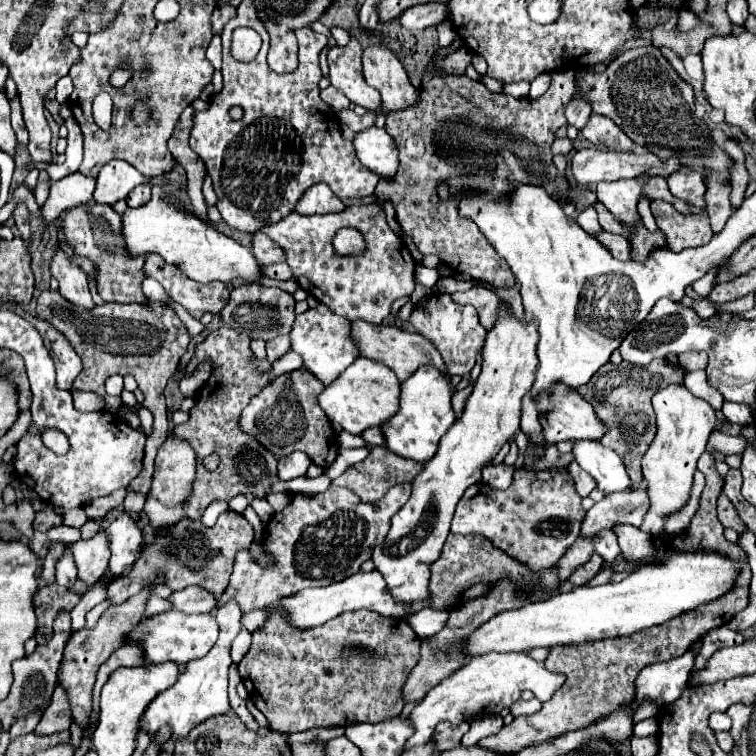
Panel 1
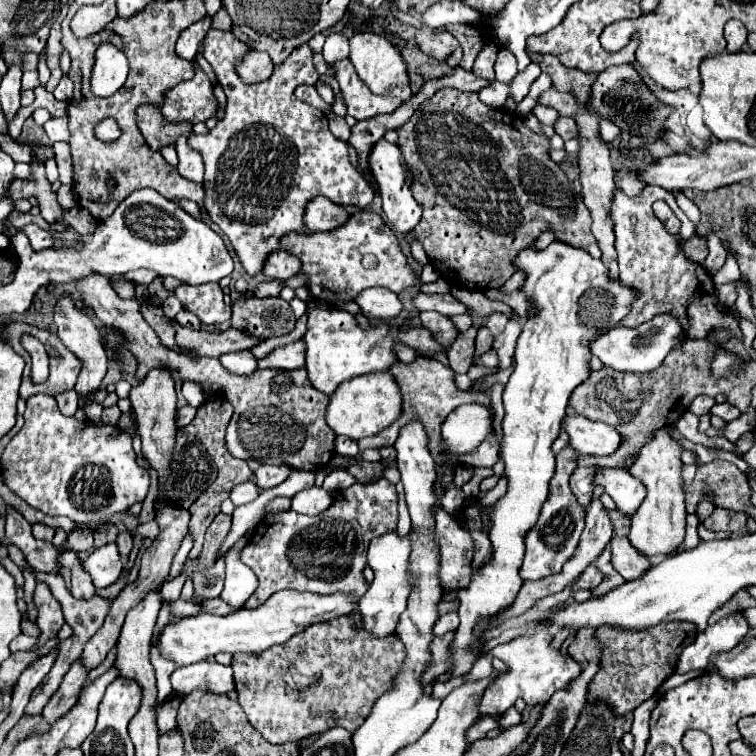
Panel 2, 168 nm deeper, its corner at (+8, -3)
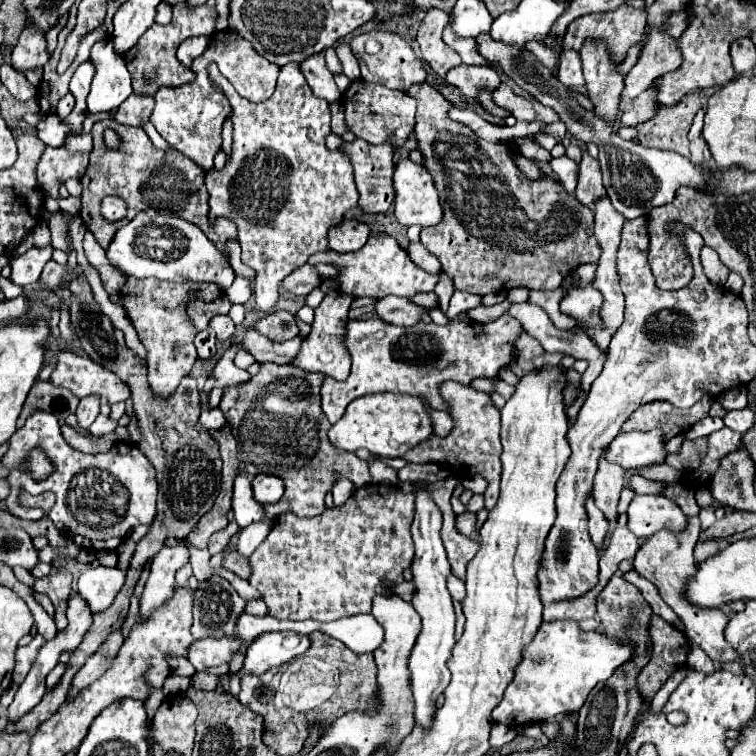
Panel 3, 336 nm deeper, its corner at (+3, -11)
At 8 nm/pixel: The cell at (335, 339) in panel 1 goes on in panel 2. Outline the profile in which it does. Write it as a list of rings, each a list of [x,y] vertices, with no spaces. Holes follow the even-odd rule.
[[[307,303],[307,335],[303,337],[307,345],[307,373],[311,385],[325,393],[331,395],[343,381],[349,381],[359,375],[367,373],[377,373],[377,371],[387,371],[395,361],[395,351],[393,345],[399,341],[411,349],[415,349],[421,357],[435,357],[437,353],[445,353],[445,347],[439,345],[433,337],[433,333],[425,327],[399,327],[387,321],[375,323],[375,327],[363,329],[357,319],[347,313],[347,311],[337,311],[337,309],[317,309],[311,303]]]

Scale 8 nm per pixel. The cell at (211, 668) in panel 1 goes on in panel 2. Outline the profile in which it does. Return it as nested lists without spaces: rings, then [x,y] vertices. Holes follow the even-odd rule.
[[[229,549],[225,555],[227,565],[227,577],[225,577],[225,589],[221,599],[233,607],[245,605],[245,601],[253,595],[257,589],[257,577],[255,573],[241,561],[239,557],[241,549]]]

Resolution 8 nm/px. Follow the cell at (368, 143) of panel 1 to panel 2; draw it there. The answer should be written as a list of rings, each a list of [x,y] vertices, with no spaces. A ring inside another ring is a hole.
[[[381,139],[373,151],[371,151],[371,171],[373,171],[373,177],[377,179],[377,185],[379,185],[379,195],[383,199],[383,211],[389,219],[389,223],[395,227],[395,231],[399,233],[409,233],[421,219],[421,205],[415,201],[413,193],[411,193],[411,187],[407,185],[407,177],[409,177],[409,171],[407,171],[407,165],[405,165],[405,159],[401,155],[401,149],[385,139]]]

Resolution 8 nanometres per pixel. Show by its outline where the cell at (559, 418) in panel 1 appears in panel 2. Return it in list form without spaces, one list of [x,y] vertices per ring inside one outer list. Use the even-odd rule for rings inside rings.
[[[567,415],[565,419],[569,445],[583,455],[611,455],[621,443],[623,437],[615,427],[599,421],[587,421],[583,415]]]

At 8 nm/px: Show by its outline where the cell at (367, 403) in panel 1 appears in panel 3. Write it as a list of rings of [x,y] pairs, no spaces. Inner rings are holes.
[[[380,393],[366,395],[364,399],[354,399],[346,407],[344,417],[332,425],[328,437],[334,447],[340,447],[344,451],[356,451],[364,447],[378,457],[402,457],[410,447],[426,441],[430,433],[432,423],[418,397]]]

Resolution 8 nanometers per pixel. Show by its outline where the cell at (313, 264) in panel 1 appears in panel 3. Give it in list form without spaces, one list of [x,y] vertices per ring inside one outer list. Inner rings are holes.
[[[372,233],[368,237],[368,243],[360,249],[360,251],[352,251],[352,253],[336,253],[336,251],[322,251],[320,255],[312,255],[312,259],[308,259],[310,265],[318,265],[318,263],[328,263],[334,265],[338,269],[338,275],[334,277],[338,283],[338,291],[352,295],[352,297],[374,297],[374,299],[382,299],[386,295],[398,295],[398,297],[414,297],[416,293],[424,293],[424,291],[434,291],[438,275],[430,275],[424,269],[416,267],[408,253],[400,247],[400,243],[386,235],[386,233]]]

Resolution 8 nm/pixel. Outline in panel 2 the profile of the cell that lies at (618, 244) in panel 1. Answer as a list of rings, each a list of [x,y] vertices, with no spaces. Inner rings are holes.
[[[445,87],[441,91],[437,91],[431,99],[427,99],[425,103],[421,103],[415,113],[411,115],[411,119],[397,129],[397,135],[399,135],[399,147],[405,155],[405,161],[407,161],[407,167],[411,169],[413,173],[413,195],[415,199],[421,203],[423,207],[423,217],[419,221],[419,225],[413,229],[413,235],[423,243],[425,251],[427,251],[427,257],[429,261],[435,265],[435,269],[443,275],[443,279],[447,281],[453,281],[453,285],[459,285],[463,289],[475,289],[475,291],[481,291],[481,289],[493,289],[493,287],[501,287],[515,271],[517,267],[513,265],[513,259],[517,257],[517,253],[525,247],[529,247],[543,231],[553,231],[555,233],[555,239],[561,241],[561,243],[567,243],[571,247],[577,247],[577,249],[583,249],[587,251],[589,255],[593,255],[595,259],[599,259],[601,251],[595,243],[595,237],[591,235],[591,215],[581,199],[581,195],[577,195],[573,191],[573,185],[569,183],[569,179],[565,177],[565,173],[561,171],[561,167],[557,163],[551,161],[549,157],[549,139],[543,137],[543,135],[537,135],[533,131],[529,131],[523,123],[523,119],[519,119],[515,113],[509,113],[505,109],[493,109],[493,107],[487,107],[485,103],[479,101],[477,93],[463,93],[463,91],[457,91],[457,89],[451,89],[451,87]]]

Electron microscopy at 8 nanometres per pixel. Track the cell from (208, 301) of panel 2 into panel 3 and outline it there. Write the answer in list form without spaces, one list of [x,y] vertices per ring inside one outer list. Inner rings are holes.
[[[214,315],[208,321],[208,329],[214,329],[218,339],[228,339],[234,335],[234,321],[228,315]]]

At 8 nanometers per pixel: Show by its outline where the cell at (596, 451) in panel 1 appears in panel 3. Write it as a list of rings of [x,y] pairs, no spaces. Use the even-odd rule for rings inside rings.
[[[636,495],[626,513],[628,529],[642,539],[648,539],[658,529],[682,531],[688,523],[682,509],[664,495]]]

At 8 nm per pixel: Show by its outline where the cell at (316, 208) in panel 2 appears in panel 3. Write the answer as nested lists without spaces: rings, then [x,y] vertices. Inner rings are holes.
[[[342,219],[340,225],[328,231],[328,245],[332,251],[338,251],[338,253],[358,251],[360,247],[364,247],[368,235],[370,235],[370,227],[366,223],[356,219],[350,219],[350,221]]]

